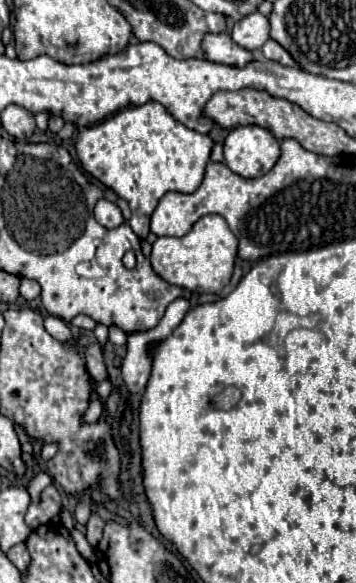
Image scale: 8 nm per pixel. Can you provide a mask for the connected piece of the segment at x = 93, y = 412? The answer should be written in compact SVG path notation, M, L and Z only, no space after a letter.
M93 400L90 402L88 409L83 415L83 422L93 423L100 419L104 409L104 405L101 400Z

